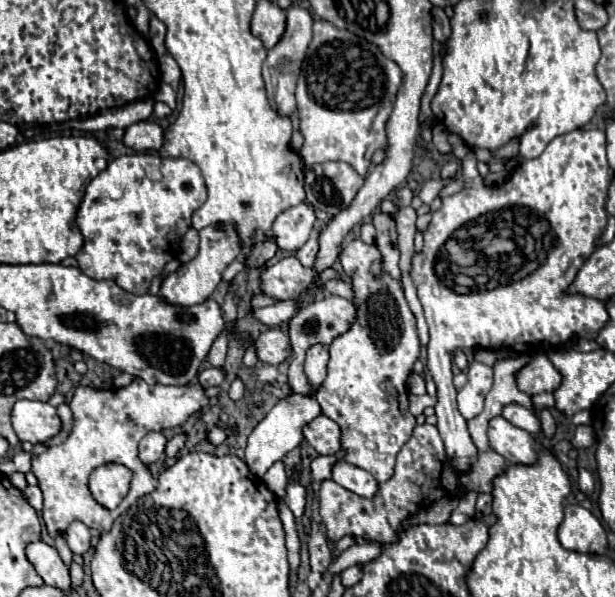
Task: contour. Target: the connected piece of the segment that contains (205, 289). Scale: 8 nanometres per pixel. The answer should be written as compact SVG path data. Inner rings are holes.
M217 223L217 225L209 225L205 229L199 231L201 235L201 245L199 245L199 253L195 259L191 259L189 263L181 265L175 273L171 273L159 289L159 297L171 305L179 305L179 307L191 307L191 305L199 305L203 303L219 285L221 281L221 273L225 271L225 267L239 255L239 233L235 229L233 223Z

